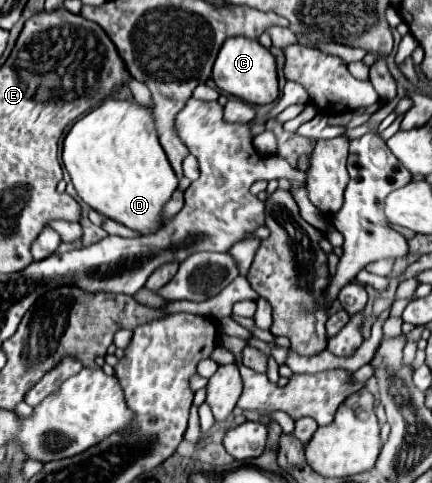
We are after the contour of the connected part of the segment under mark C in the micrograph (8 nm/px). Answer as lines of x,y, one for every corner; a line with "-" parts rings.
232,37
222,45
222,49
216,57
214,69
212,69
212,79
220,91
234,95
250,105
274,103
280,95
278,75
276,75
276,59
258,41
244,39
244,37

